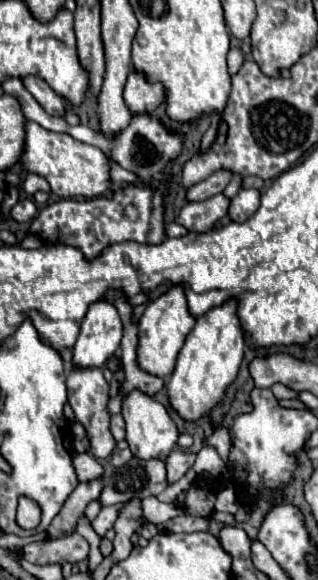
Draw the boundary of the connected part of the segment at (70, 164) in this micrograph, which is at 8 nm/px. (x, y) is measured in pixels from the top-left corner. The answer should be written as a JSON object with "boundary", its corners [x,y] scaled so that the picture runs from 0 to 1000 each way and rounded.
{"boundary":[[[107,210],[82,214],[82,262],[69,269],[69,290],[82,297],[138,303],[164,331],[189,341],[239,341],[239,338],[308,341],[352,328],[352,307],[346,307],[352,283],[314,255],[245,245],[214,231],[176,231],[138,224]]]}

